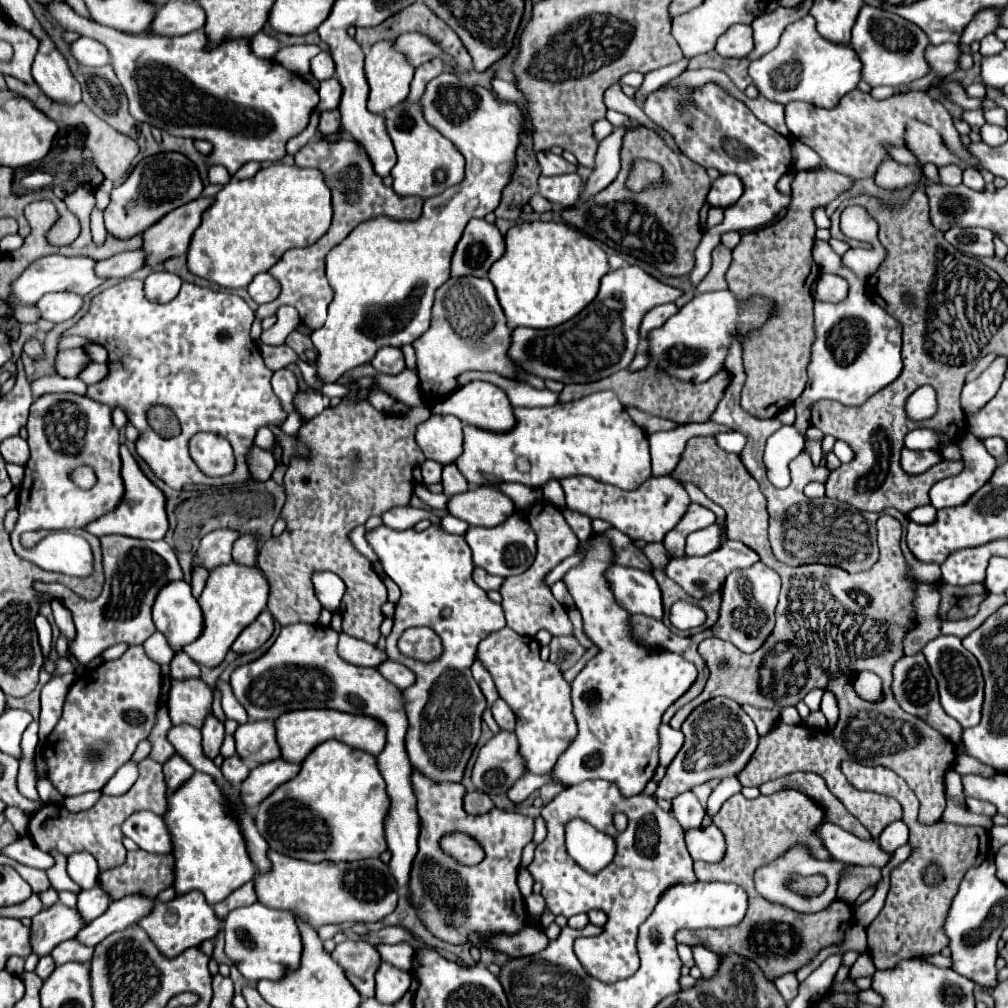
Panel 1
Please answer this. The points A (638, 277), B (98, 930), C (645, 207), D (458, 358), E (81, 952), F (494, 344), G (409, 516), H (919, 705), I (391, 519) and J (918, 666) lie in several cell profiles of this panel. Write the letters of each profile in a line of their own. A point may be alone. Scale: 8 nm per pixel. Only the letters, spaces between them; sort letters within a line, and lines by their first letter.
A
B
C
D F
E
G I
H J

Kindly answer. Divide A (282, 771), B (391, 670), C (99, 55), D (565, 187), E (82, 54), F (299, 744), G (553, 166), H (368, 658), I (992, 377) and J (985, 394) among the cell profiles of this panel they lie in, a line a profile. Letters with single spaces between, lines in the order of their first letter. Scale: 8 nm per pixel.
A
B
C E
D
F
G
H
I J

